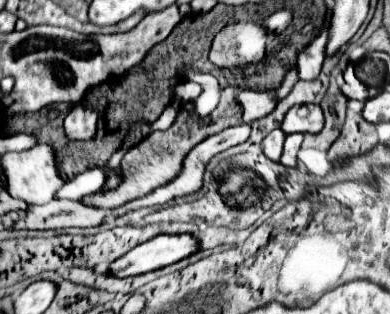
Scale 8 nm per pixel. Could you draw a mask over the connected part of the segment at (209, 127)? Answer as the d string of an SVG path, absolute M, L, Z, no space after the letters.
M225 88L219 106L203 120L199 120L197 116L191 116L191 104L183 104L183 108L179 110L179 116L175 120L175 124L165 130L165 132L153 132L147 138L143 138L139 144L135 144L133 148L129 148L123 156L123 182L119 184L117 190L109 190L109 192L99 192L99 194L89 194L83 198L85 204L89 206L97 206L97 208L115 208L121 204L127 204L127 200L135 200L141 198L149 192L153 192L155 188L167 184L181 168L183 164L183 156L199 142L203 142L207 136L217 134L229 126L235 126L241 118L241 106L235 100L239 88Z

